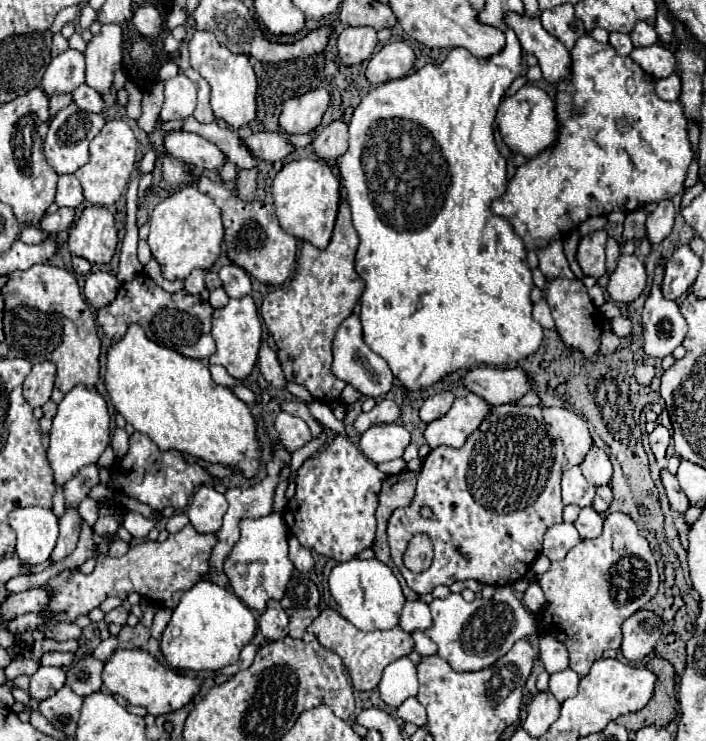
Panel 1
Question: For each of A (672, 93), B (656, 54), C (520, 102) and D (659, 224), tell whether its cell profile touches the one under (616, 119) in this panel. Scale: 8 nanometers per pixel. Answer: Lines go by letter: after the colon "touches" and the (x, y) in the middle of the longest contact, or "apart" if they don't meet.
A: touches (659, 97)
B: touches (641, 67)
C: touches (555, 134)
D: touches (663, 199)

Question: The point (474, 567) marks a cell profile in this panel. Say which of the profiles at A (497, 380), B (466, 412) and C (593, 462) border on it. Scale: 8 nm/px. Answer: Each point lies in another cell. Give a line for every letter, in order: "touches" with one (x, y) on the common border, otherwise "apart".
A: touches (504, 404)
B: touches (467, 437)
C: touches (586, 454)

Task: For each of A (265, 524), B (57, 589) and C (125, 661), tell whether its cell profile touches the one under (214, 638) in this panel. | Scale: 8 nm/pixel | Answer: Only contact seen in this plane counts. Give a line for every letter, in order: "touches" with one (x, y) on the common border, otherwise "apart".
A: touches (243, 601)
B: touches (187, 590)
C: touches (178, 670)

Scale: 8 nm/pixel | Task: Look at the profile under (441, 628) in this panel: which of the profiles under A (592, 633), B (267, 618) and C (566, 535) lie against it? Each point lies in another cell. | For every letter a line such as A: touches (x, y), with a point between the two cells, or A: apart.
A: touches (538, 623)
B: apart
C: apart

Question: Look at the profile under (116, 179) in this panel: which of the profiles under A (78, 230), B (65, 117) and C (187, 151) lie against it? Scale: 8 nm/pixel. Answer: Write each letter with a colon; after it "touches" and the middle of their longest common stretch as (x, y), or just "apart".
A: touches (97, 204)
B: touches (88, 148)
C: apart

